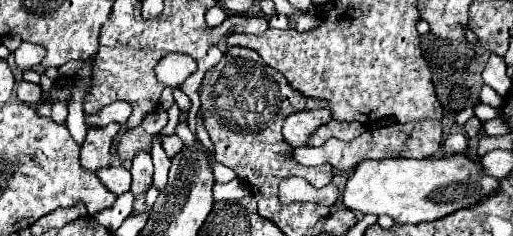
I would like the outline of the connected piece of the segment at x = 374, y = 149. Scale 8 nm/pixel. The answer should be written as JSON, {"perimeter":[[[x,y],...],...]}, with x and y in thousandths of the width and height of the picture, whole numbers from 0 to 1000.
{"perimeter":[[[805,508],[793,525],[770,525],[758,542],[731,542],[708,559],[684,602],[665,602],[657,585],[637,593],[622,627],[571,627],[567,669],[591,703],[645,695],[665,729],[684,729],[704,678],[750,678],[750,669],[836,669],[860,627],[860,517],[856,508]]]}

